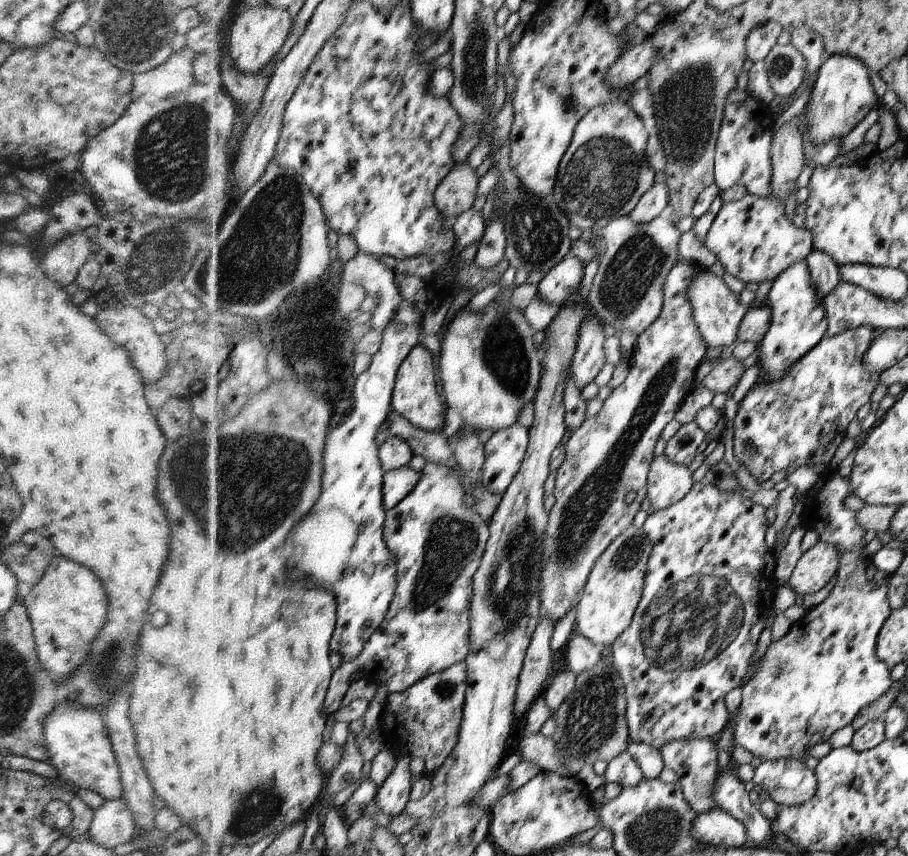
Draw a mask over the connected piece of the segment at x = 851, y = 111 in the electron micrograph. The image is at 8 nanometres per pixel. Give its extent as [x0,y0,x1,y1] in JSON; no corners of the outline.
[805,55,876,145]

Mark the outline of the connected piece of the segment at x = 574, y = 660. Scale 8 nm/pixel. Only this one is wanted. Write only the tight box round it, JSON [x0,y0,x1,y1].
[561,633,601,676]

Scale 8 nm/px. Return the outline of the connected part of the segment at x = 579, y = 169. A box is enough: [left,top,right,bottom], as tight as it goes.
[554,101,654,233]

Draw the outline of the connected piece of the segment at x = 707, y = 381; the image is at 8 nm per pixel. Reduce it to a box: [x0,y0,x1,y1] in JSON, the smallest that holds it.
[700,357,746,394]

